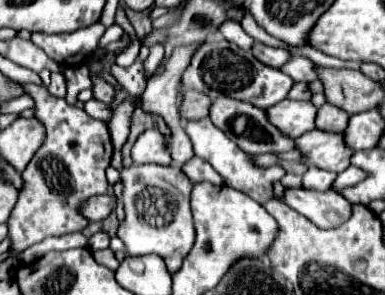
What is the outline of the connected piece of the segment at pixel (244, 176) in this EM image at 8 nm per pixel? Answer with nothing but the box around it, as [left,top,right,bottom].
[186,117,285,201]

